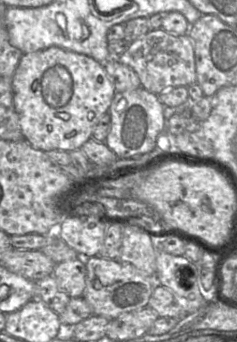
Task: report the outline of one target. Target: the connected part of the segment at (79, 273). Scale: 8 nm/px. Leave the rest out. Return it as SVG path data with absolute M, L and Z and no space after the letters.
M79 255L77 259L57 263L53 276L70 298L82 297L86 285L85 259Z

